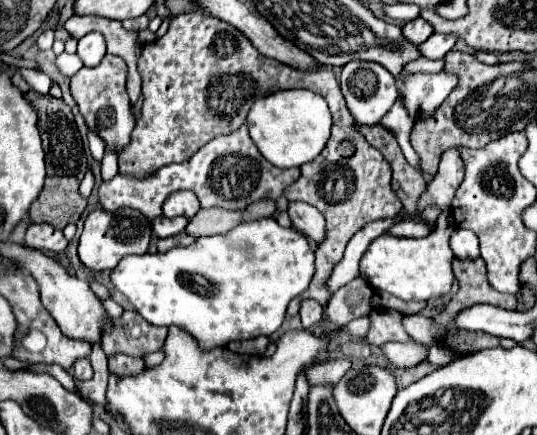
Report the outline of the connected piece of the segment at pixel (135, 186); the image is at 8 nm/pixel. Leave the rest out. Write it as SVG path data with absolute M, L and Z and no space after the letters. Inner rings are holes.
M243 124L235 132L217 136L211 142L207 142L187 162L163 166L147 178L117 174L113 180L101 184L99 198L101 198L101 206L109 212L115 212L117 208L125 206L125 208L135 208L143 212L149 220L153 220L161 216L161 206L165 198L177 190L193 190L203 208L221 206L229 210L241 210L259 198L277 200L283 194L283 190L289 184L293 184L299 176L301 176L301 170L297 168L281 170L281 168L275 168L271 162L267 162L251 142L247 126ZM227 174L229 174L229 180L227 180ZM223 176L225 176L225 192L223 192Z

